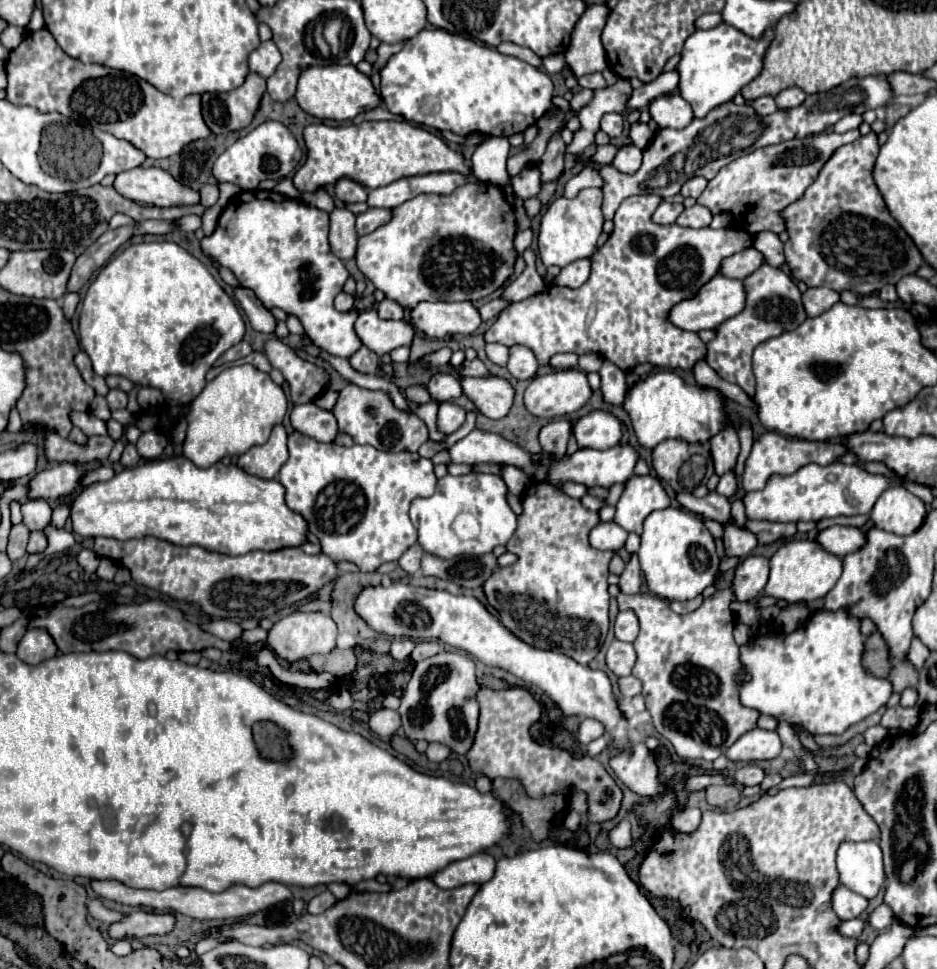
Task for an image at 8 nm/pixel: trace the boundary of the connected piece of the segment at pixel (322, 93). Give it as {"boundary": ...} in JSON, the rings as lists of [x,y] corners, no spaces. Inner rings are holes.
{"boundary":[[[340,64],[304,68],[300,72],[294,98],[298,106],[310,116],[316,116],[320,120],[338,120],[338,122],[352,120],[360,112],[372,110],[382,104],[382,100],[374,94],[374,86],[368,76],[358,72],[356,66],[340,66]]]}

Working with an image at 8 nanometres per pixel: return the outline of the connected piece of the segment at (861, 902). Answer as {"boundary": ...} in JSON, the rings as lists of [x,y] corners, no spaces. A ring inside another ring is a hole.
{"boundary":[[[842,884],[832,892],[832,908],[840,920],[850,920],[860,916],[866,910],[866,906],[868,906],[866,898],[848,890]]]}

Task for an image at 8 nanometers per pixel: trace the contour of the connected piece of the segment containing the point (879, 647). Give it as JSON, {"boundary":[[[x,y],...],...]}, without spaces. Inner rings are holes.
{"boundary":[[[874,632],[866,638],[862,666],[870,676],[876,676],[876,678],[884,678],[888,674],[888,668],[890,668],[888,648],[886,648],[880,632]]]}

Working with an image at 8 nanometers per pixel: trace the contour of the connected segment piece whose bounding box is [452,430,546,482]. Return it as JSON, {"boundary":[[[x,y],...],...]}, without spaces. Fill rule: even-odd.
{"boundary":[[[472,430],[466,438],[458,440],[452,446],[452,462],[456,464],[482,464],[482,462],[498,462],[498,464],[514,464],[532,476],[536,482],[546,480],[546,470],[542,466],[534,466],[530,462],[530,454],[510,440],[482,430]]]}

